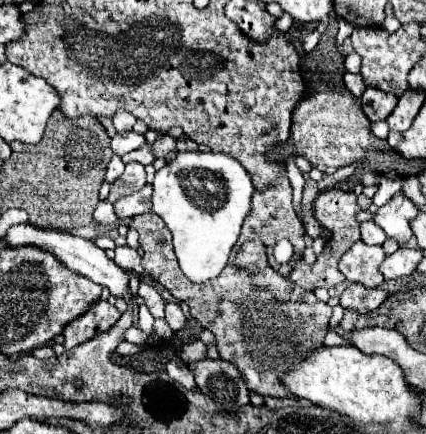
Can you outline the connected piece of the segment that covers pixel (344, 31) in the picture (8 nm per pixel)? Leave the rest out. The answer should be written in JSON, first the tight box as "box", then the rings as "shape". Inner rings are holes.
{"box":[336,20,355,58],"shape":[[[339,20],[338,27],[339,29],[336,37],[337,49],[341,53],[341,56],[345,58],[346,55],[344,54],[342,43],[348,36],[351,35],[351,33],[355,29],[352,27],[355,27],[355,26],[351,25],[350,23],[347,23],[347,21],[345,20]]]}

